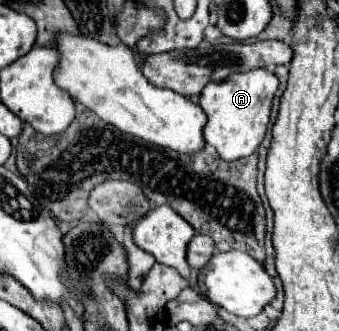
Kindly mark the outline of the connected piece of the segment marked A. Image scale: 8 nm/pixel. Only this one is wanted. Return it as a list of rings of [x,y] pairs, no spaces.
[[[265,68],[245,74],[231,74],[223,82],[207,84],[201,92],[199,106],[207,114],[205,142],[217,150],[223,160],[239,160],[251,156],[265,138],[269,124],[269,108],[279,88],[279,78]]]

